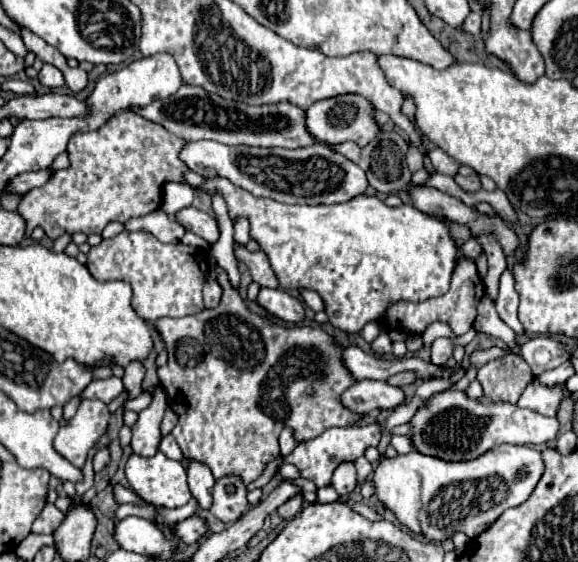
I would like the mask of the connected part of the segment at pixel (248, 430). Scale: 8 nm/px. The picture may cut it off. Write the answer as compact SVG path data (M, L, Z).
M217 264L211 266L211 278L223 288L219 306L183 318L159 318L155 322L155 328L169 350L169 362L161 366L157 374L169 406L179 414L171 434L185 458L205 462L215 478L237 474L245 484L251 484L261 476L265 464L277 456L277 440L283 428L291 428L297 442L307 442L327 428L355 426L367 414L355 414L339 402L347 386L353 386L357 380L347 374L347 366L343 366L343 358L339 358L343 346L333 336L317 326L277 326L251 312L239 292L231 286L227 272Z

